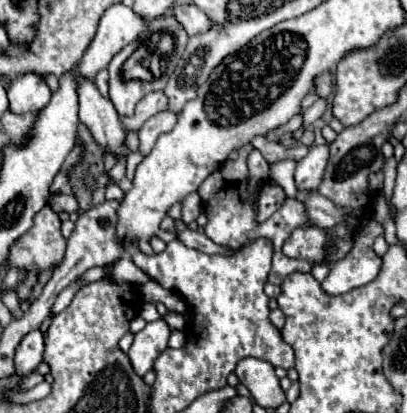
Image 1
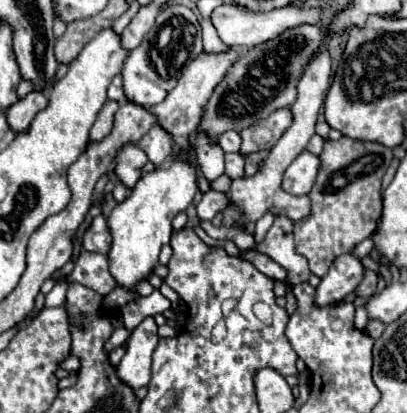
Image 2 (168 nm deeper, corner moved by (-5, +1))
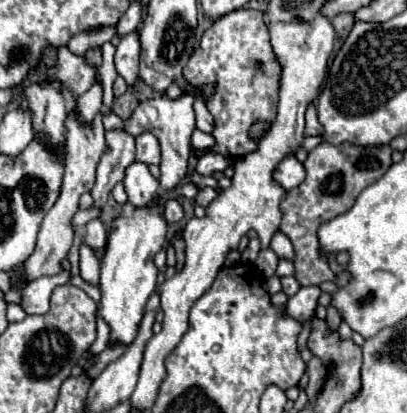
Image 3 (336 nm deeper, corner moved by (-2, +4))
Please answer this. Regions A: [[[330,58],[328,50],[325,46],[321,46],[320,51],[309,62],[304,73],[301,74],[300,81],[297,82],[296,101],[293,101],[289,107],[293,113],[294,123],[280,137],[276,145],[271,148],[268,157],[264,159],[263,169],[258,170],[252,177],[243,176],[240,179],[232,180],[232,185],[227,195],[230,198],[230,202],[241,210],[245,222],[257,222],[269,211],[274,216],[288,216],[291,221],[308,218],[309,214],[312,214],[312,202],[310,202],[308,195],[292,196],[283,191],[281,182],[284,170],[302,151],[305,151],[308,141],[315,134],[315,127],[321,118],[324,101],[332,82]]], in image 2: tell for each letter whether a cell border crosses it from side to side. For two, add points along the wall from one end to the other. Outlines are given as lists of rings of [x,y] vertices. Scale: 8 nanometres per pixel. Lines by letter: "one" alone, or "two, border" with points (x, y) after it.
A: one

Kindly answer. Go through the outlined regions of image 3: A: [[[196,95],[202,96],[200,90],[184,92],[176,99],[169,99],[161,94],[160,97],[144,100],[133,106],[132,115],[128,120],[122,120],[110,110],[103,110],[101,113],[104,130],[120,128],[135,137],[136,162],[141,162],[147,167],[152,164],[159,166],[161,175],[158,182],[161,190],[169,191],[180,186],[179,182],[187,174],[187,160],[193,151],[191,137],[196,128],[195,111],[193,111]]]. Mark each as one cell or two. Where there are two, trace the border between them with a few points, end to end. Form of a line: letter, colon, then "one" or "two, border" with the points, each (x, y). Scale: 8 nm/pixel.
A: two, border (136, 137), (139, 133), (148, 131), (156, 138), (160, 152), (158, 165)

